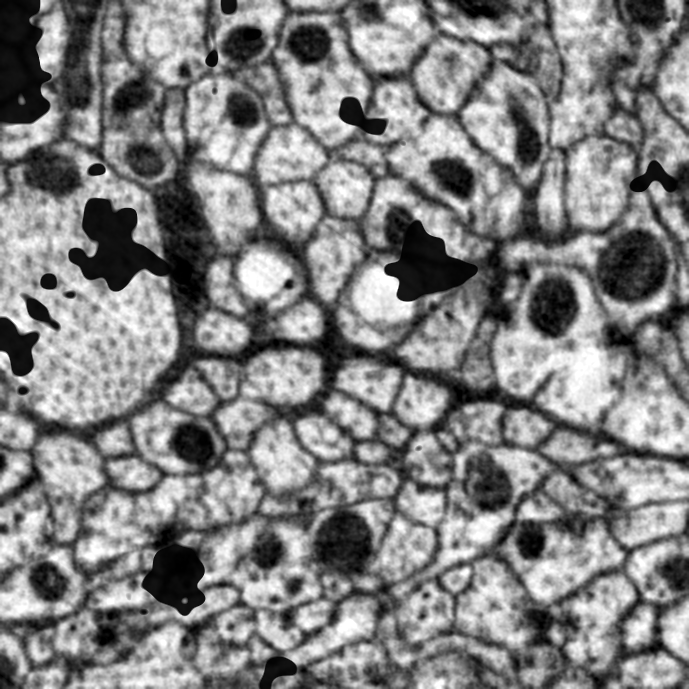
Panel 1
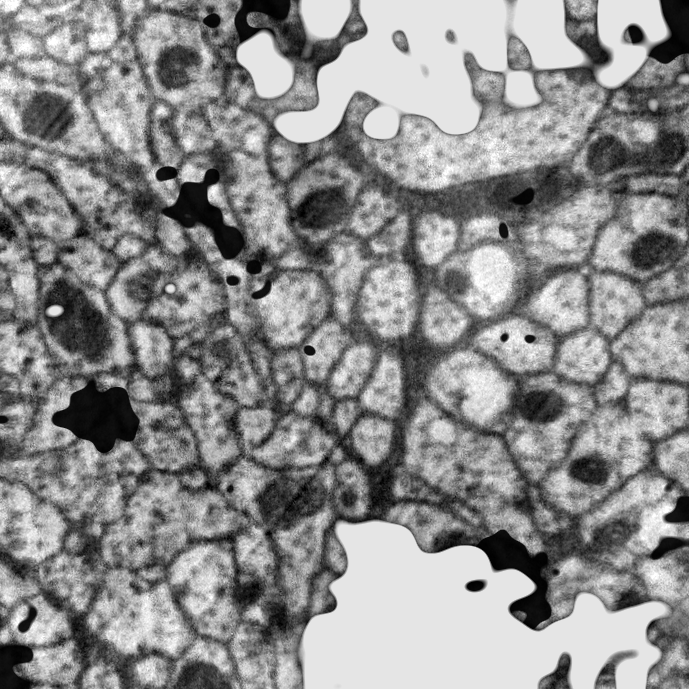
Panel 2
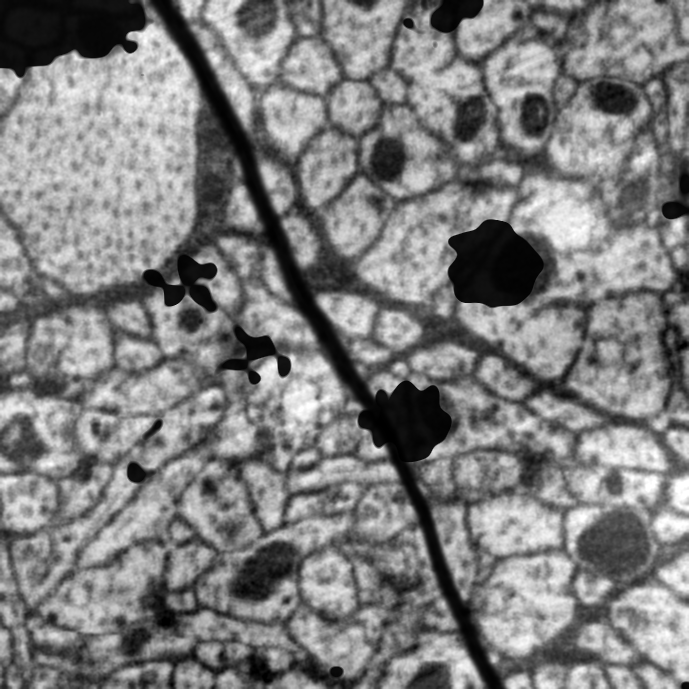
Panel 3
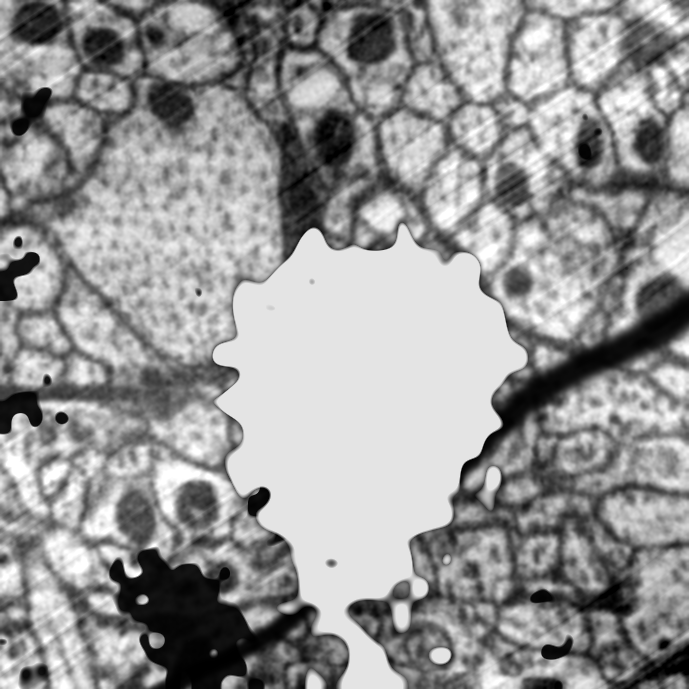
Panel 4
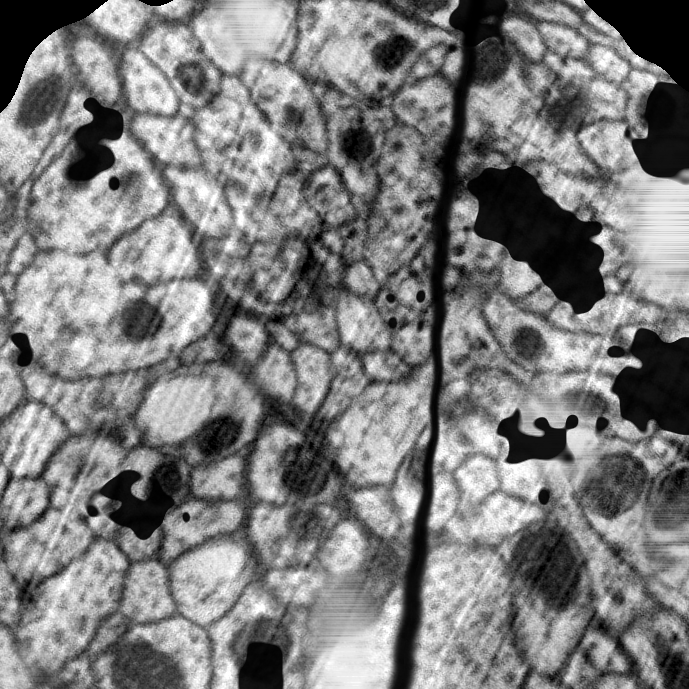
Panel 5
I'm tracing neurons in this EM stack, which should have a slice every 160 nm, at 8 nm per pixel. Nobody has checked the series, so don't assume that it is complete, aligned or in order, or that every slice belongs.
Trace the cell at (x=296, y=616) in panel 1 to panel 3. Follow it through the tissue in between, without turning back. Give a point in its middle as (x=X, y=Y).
(x=344, y=498)

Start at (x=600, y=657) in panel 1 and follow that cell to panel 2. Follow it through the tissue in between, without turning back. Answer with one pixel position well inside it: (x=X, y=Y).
(x=134, y=619)

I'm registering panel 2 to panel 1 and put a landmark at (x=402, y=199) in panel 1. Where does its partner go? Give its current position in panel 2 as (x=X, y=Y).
(x=565, y=404)

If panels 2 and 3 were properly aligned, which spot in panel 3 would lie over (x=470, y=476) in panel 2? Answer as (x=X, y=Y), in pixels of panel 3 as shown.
(x=435, y=245)

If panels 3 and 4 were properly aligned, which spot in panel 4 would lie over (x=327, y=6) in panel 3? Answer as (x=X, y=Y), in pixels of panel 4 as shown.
(x=425, y=35)

